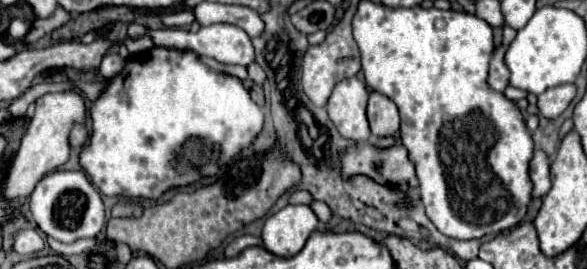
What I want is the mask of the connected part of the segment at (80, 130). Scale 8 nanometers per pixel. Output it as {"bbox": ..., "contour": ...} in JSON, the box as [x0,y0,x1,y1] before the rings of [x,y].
{"bbox":[70,125,88,147],"contour":[[[74,125],[72,133],[70,133],[70,145],[72,147],[82,147],[86,141],[88,141],[86,125]]]}

